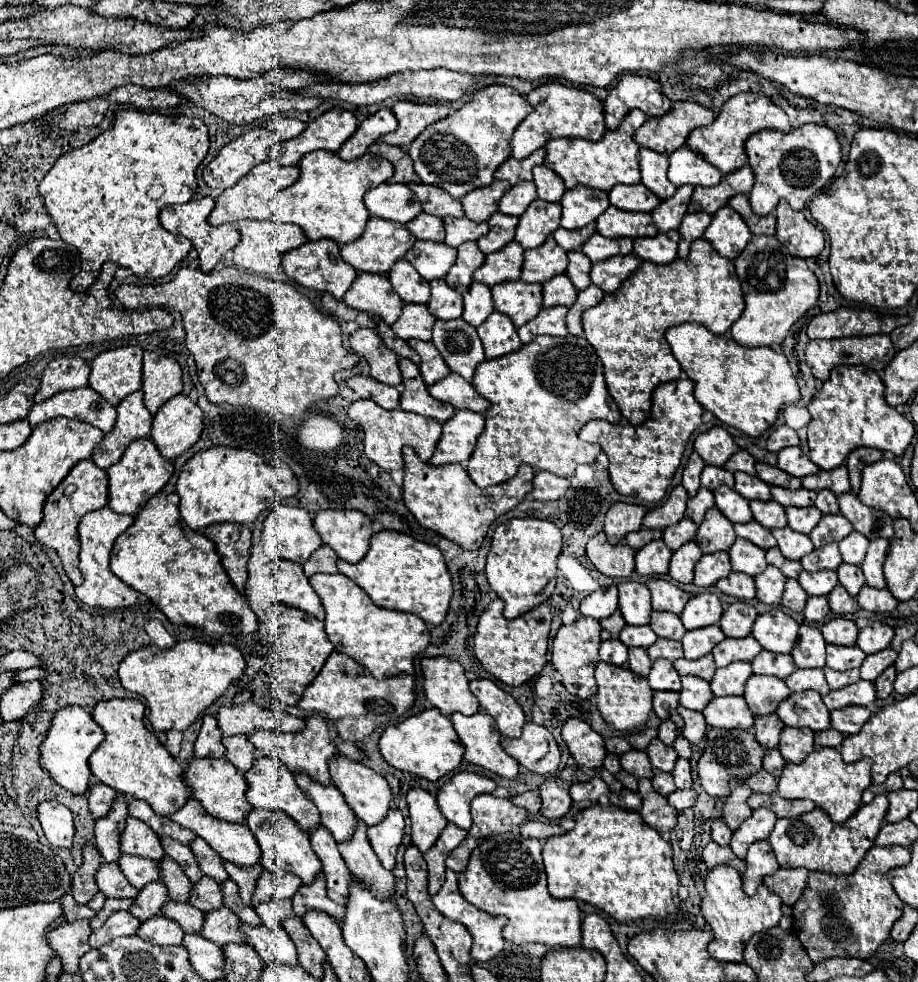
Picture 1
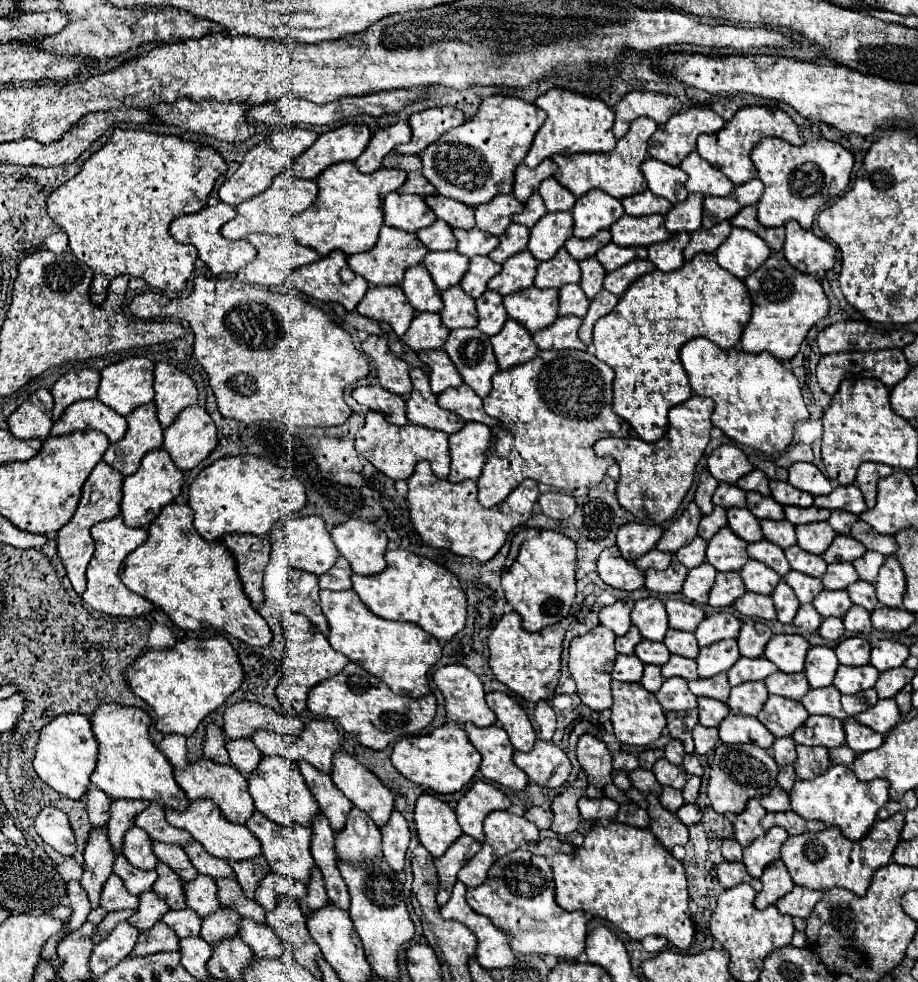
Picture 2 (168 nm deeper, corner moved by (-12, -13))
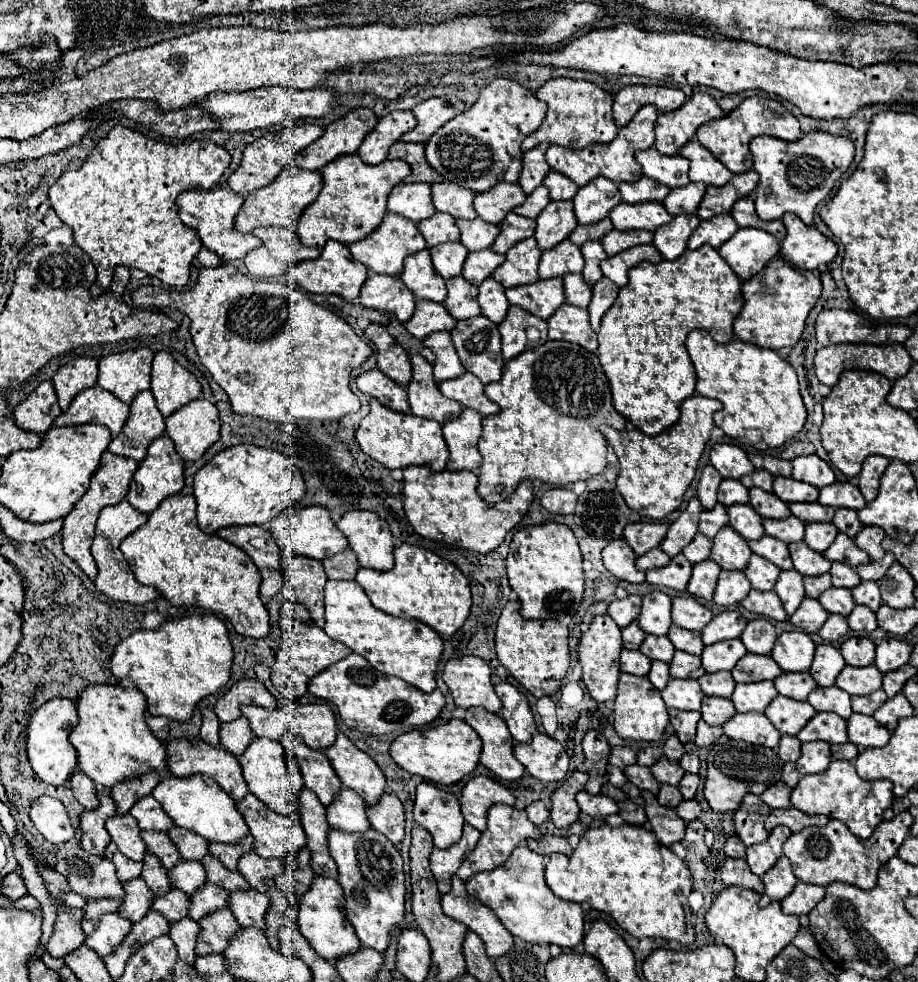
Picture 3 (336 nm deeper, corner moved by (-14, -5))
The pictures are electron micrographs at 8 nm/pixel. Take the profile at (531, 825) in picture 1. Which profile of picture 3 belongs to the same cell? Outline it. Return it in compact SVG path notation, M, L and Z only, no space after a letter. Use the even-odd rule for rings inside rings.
M544 836L540 840L526 840L528 848L534 850L536 854L542 854L542 856L548 856L552 852L558 852L558 854L564 854L564 856L570 856L572 854L572 848L568 844L566 838L562 836Z

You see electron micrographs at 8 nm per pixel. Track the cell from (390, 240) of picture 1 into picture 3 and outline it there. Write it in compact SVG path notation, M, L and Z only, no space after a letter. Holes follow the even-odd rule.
M388 212L384 216L382 224L372 234L368 234L364 240L358 240L358 242L350 244L348 248L350 248L352 256L358 262L362 262L368 270L372 270L376 274L398 276L402 272L402 268L404 268L404 258L410 256L410 254L416 254L418 250L424 250L426 248L426 242L424 242L424 236L420 234L418 226L412 220L406 220L400 214Z

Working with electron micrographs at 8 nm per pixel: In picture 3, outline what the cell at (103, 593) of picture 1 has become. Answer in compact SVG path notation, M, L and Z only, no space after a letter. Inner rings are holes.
M122 500L120 504L114 506L106 506L100 512L98 524L96 524L96 534L94 534L94 542L90 546L90 552L96 560L98 566L98 578L96 578L96 588L100 592L104 592L106 596L110 596L112 600L120 600L120 602L130 602L130 604L146 604L150 600L154 600L158 596L154 586L142 586L140 582L136 582L136 578L132 576L128 564L124 562L124 556L120 552L120 542L130 536L134 530L138 530L144 522L148 520L148 514L138 512L136 508L132 508L126 500Z

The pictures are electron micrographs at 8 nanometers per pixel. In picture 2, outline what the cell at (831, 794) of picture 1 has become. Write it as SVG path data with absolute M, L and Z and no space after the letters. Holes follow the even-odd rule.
M830 766L822 776L812 780L796 780L790 790L792 810L804 820L822 820L830 826L838 826L848 840L860 840L876 820L878 810L888 802L888 782L876 778L872 782L860 782L852 768Z

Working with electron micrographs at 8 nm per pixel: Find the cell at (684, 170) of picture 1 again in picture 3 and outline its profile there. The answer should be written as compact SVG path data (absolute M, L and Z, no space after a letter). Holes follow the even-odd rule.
M690 140L680 148L680 156L690 160L690 180L708 186L724 186L734 176L710 150L706 150L698 140Z

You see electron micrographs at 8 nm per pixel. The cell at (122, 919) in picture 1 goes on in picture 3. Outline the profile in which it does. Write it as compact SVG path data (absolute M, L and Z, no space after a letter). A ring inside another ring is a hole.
M108 912L108 914L100 916L94 932L90 936L86 936L84 944L88 948L96 950L104 958L126 938L130 928L132 928L132 922L122 918L118 912Z

